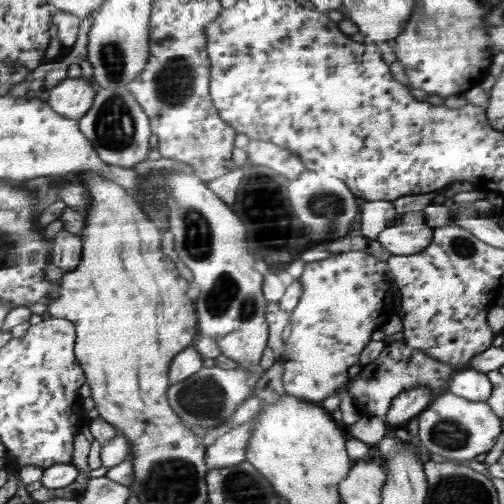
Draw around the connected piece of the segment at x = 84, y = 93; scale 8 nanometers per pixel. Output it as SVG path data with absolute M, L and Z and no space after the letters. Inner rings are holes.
M67 77L50 90L47 103L54 112L66 118L78 120L90 110L94 97L96 97L96 92L90 82L82 77Z

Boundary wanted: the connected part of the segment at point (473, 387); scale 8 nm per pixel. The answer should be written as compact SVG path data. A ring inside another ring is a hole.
M468 366L466 370L454 372L448 390L471 401L487 402L492 392L492 383L487 373Z

